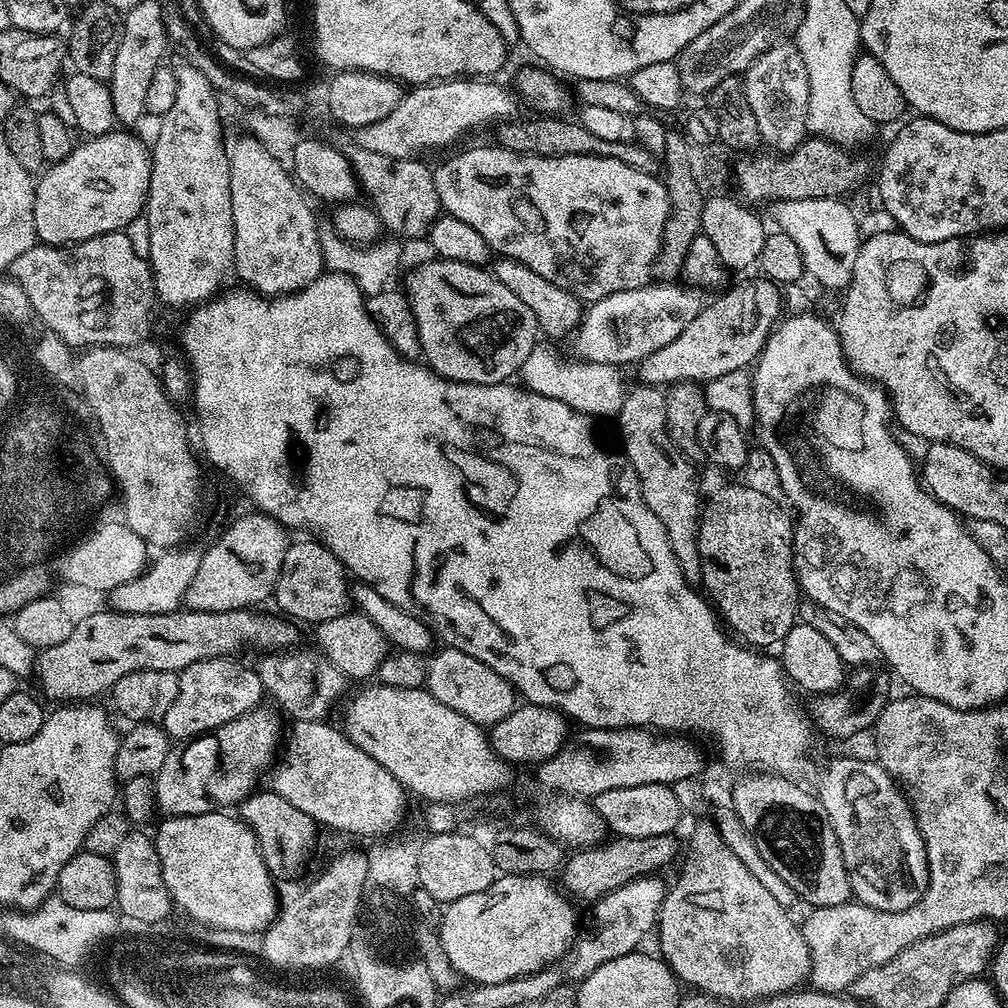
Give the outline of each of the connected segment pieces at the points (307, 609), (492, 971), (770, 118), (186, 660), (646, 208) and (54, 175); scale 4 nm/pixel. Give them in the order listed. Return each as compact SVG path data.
M300 538L300 541L289 543L286 558L282 562L282 570L278 574L274 601L281 613L293 621L305 620L309 626L322 622L330 622L330 618L338 618L338 614L350 611L350 576L341 560L330 549L315 538Z
M497 875L494 883L479 894L466 894L443 909L438 925L442 950L450 960L450 966L465 981L477 984L497 984L529 976L540 968L556 966L572 950L578 939L576 912L573 901L559 887L551 884L543 875Z
M773 42L767 50L742 73L746 102L750 102L750 110L754 110L754 119L758 122L758 134L765 145L769 144L776 154L792 152L809 135L808 130L808 79L806 78L806 62L795 43L780 44Z
M239 608L229 612L194 612L177 610L166 614L126 614L115 610L108 612L92 612L73 623L70 634L58 646L43 649L34 660L34 676L40 679L40 688L56 702L92 702L107 693L126 674L134 674L138 670L166 670L177 674L186 666L194 666L194 662L202 662L210 658L237 655L239 648L260 648L264 652L288 650L297 643L300 632L291 619L283 615L267 616L264 610Z
M491 146L492 148L468 148L440 165L432 168L434 190L438 190L440 207L445 213L469 226L474 226L482 238L486 238L489 249L497 257L505 260L516 260L522 266L530 266L534 274L542 274L546 282L554 282L554 286L562 286L570 294L577 296L582 302L601 300L610 294L618 294L622 290L638 290L645 288L653 279L652 268L663 240L663 228L668 218L667 186L663 179L653 174L642 174L642 170L634 170L634 166L626 166L626 162L618 162L618 158L602 158L601 156L528 156L524 152L511 152L508 148Z
M113 130L104 136L85 139L85 144L77 143L66 159L49 163L45 167L35 181L34 230L39 243L77 244L98 234L127 229L130 222L141 219L148 203L152 157L149 145L144 145L138 137L128 132L131 131Z

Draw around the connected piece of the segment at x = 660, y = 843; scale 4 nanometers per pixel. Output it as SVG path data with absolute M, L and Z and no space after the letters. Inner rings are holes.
M657 834L655 838L619 838L601 842L595 848L581 848L563 861L564 884L562 888L573 901L595 902L607 892L626 886L626 882L638 880L649 874L663 873L663 868L676 856L676 839L673 834Z

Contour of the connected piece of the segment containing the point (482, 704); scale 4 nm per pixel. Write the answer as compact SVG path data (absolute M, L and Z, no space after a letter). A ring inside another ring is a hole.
M444 646L439 650L440 653L437 651L431 657L433 660L427 661L426 687L431 696L438 698L438 702L442 702L442 706L450 706L450 710L456 710L458 714L470 718L470 722L481 726L502 722L506 714L510 714L517 708L516 689L510 682L506 682L506 678L502 678L502 674L490 670L486 662L478 662L478 658L470 658L470 654L457 648Z

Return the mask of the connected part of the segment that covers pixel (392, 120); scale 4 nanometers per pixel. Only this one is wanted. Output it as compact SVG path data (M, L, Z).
M453 78L413 87L401 95L398 106L394 106L386 118L355 129L354 142L362 146L362 150L403 160L424 154L420 152L448 148L475 128L484 128L487 124L495 126L517 115L517 93L511 87L503 88L500 84L492 83L496 82L484 78Z

